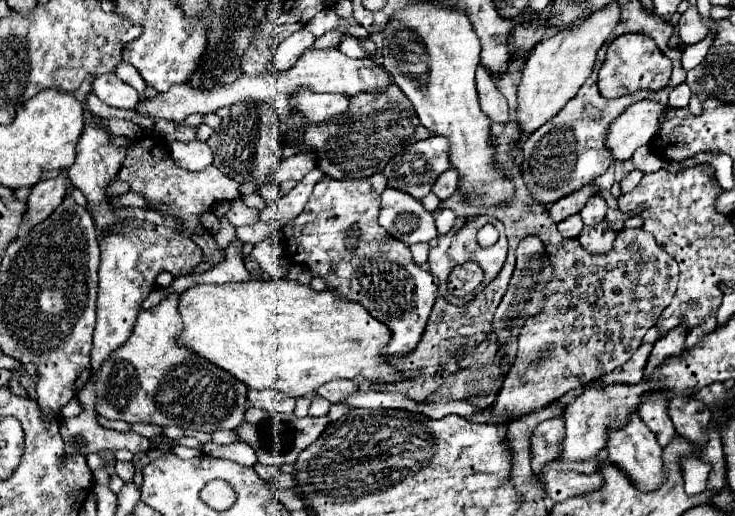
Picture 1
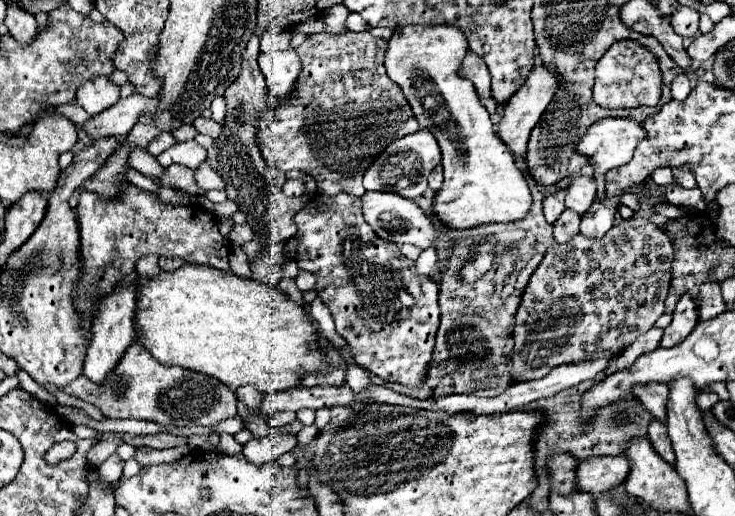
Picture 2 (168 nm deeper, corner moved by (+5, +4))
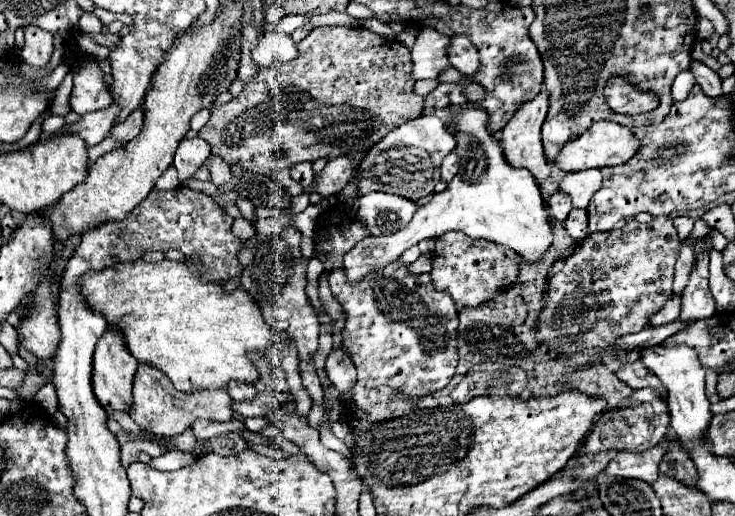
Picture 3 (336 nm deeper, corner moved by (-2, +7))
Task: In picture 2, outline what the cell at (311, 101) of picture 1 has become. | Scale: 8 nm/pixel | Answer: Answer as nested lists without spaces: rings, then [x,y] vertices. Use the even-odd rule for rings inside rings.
[[[294,48],[270,52],[270,54],[260,52],[258,64],[268,82],[268,88],[278,96],[288,96],[292,92],[298,72],[302,70]]]

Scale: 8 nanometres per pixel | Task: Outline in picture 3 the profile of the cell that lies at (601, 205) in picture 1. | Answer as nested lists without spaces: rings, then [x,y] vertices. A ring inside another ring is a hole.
[[[585,169],[577,173],[565,175],[565,179],[559,183],[559,189],[573,199],[573,207],[587,207],[593,193],[601,189],[601,171],[599,169]]]

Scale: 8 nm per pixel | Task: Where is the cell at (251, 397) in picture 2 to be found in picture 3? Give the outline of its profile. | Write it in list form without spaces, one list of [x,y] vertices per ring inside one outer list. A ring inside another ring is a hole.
[[[229,383],[227,393],[233,397],[233,401],[247,401],[247,399],[257,397],[257,389],[245,383]]]

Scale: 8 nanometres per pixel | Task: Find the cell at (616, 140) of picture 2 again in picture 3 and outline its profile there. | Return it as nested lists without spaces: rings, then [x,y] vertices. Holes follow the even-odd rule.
[[[597,121],[591,125],[581,137],[575,141],[569,141],[565,149],[561,149],[557,157],[557,165],[563,171],[583,171],[591,167],[607,167],[607,165],[621,165],[635,157],[637,149],[641,149],[641,141],[633,135],[633,131],[625,125],[619,125],[615,121]]]

